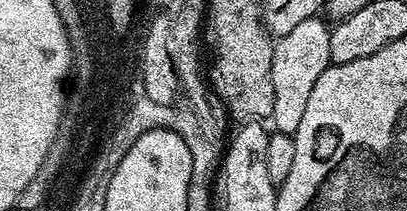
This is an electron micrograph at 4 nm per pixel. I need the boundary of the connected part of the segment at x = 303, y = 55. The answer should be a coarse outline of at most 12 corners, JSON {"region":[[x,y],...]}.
{"region":[[316,17],[278,36],[274,130],[294,135],[317,77],[332,66]]}

